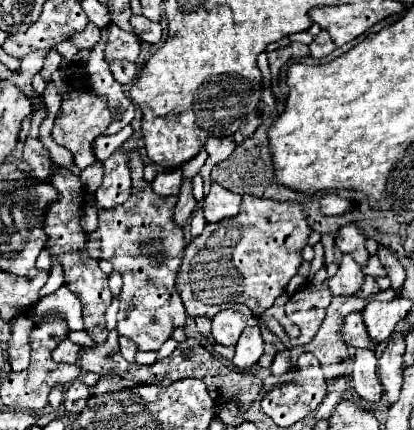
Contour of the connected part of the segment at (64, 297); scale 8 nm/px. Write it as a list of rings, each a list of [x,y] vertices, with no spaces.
[[[62,285],[56,293],[44,297],[42,301],[38,301],[34,305],[34,315],[52,315],[54,311],[60,315],[66,315],[70,331],[82,331],[84,329],[80,299],[74,297],[66,285]]]

